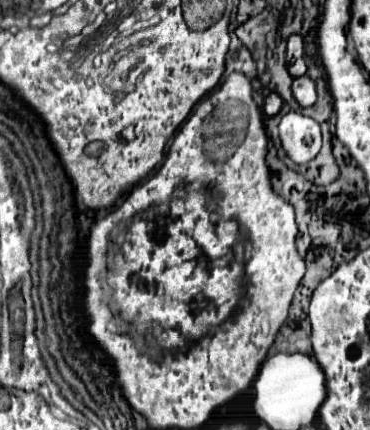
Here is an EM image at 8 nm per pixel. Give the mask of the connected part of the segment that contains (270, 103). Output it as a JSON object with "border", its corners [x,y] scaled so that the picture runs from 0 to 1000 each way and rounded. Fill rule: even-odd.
{"border":[[[732,216],[732,221],[722,221],[722,230],[716,230],[716,244],[711,244],[711,258],[716,258],[716,267],[722,267],[722,272],[738,272],[738,267],[749,267],[749,263],[754,263],[754,253],[759,253],[759,226],[754,226],[749,216]]]}

